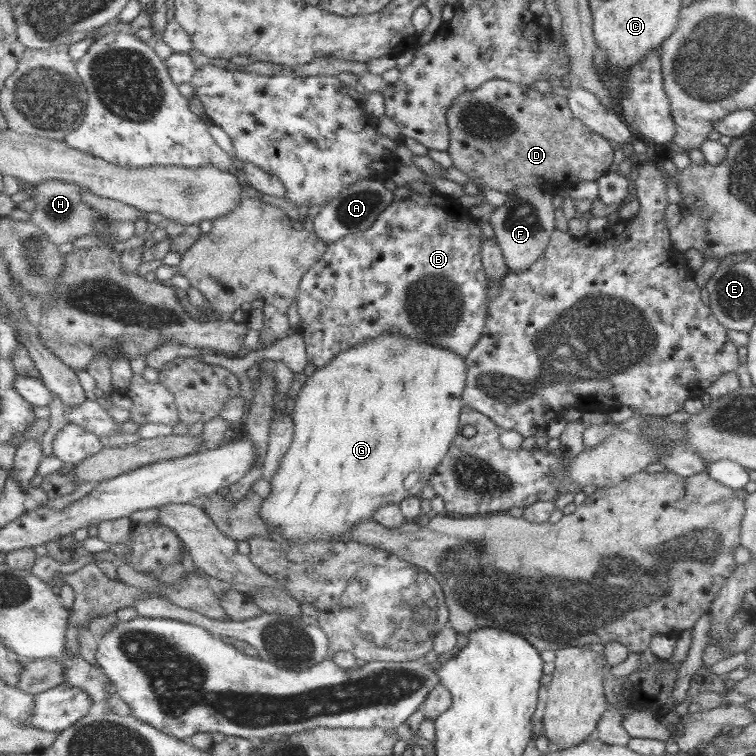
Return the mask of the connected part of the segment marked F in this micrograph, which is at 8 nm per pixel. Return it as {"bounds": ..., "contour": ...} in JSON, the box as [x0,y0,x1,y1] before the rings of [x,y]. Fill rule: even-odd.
{"bounds":[487,182,555,270],"contour":[[[529,182],[506,192],[506,201],[487,217],[506,269],[525,270],[546,250],[551,231],[555,229],[551,200],[552,196],[541,191],[537,183]]]}

